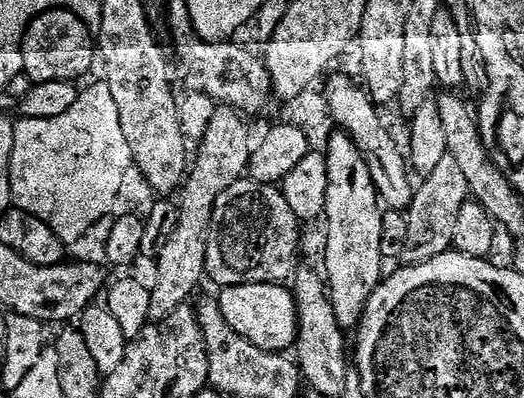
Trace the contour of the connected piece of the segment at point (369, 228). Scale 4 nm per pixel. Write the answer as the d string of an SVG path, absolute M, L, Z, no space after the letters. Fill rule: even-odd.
M337 131L329 141L327 156L329 187L324 220L329 221L329 246L325 249L324 272L337 322L342 330L353 331L365 316L366 306L383 280L381 268L387 264L385 253L381 250L383 205L379 200L374 166L350 134Z

